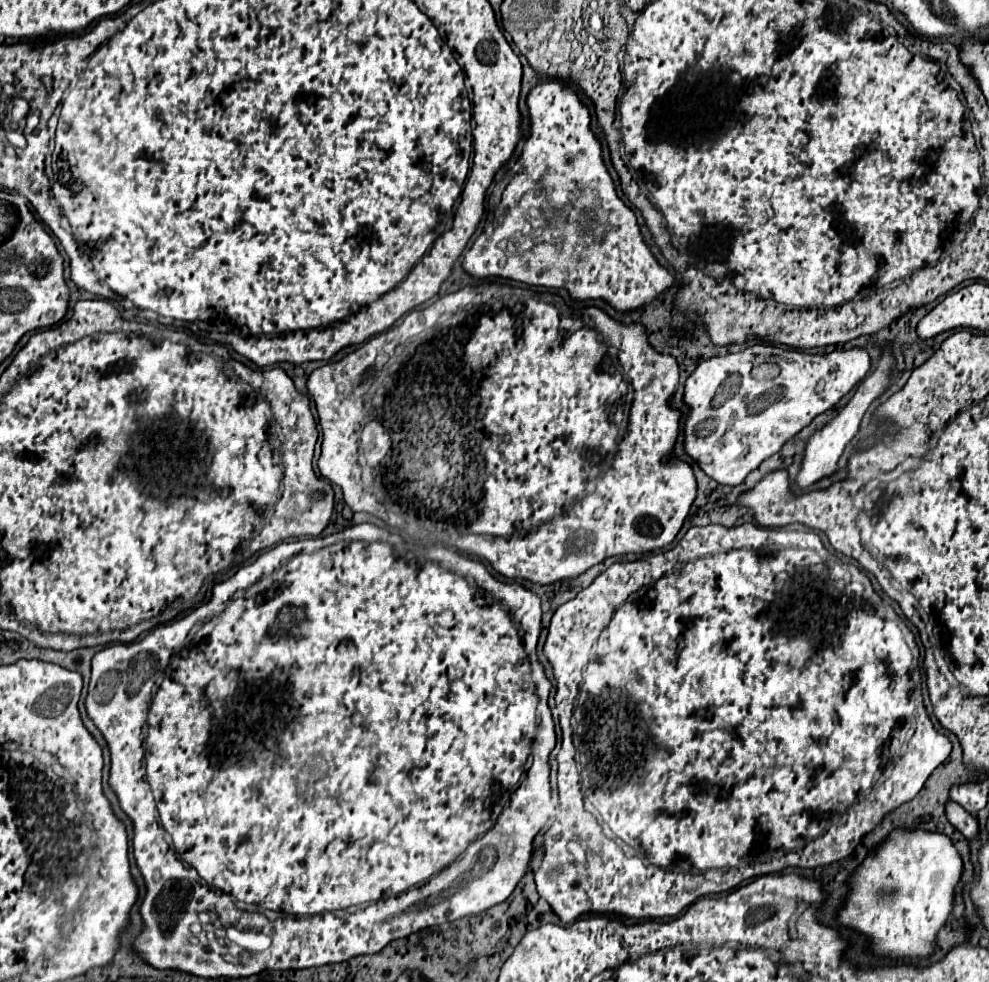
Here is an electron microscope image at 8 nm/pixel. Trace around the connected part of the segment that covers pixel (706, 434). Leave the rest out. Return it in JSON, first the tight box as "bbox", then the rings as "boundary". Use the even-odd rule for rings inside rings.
{"bbox":[684,344,870,486],"boundary":[[[754,344],[742,352],[710,358],[690,374],[684,404],[690,408],[684,422],[684,452],[718,484],[736,486],[810,420],[830,410],[870,368],[862,348],[812,356],[772,344]]]}

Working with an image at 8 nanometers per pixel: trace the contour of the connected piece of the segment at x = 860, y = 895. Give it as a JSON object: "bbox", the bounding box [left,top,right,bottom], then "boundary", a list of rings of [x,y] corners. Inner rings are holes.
{"bbox":[838,830,962,958],"boundary":[[[894,830],[852,874],[852,892],[838,912],[838,922],[868,936],[874,954],[928,958],[938,930],[952,914],[954,886],[960,880],[960,872],[962,860],[946,834]]]}

